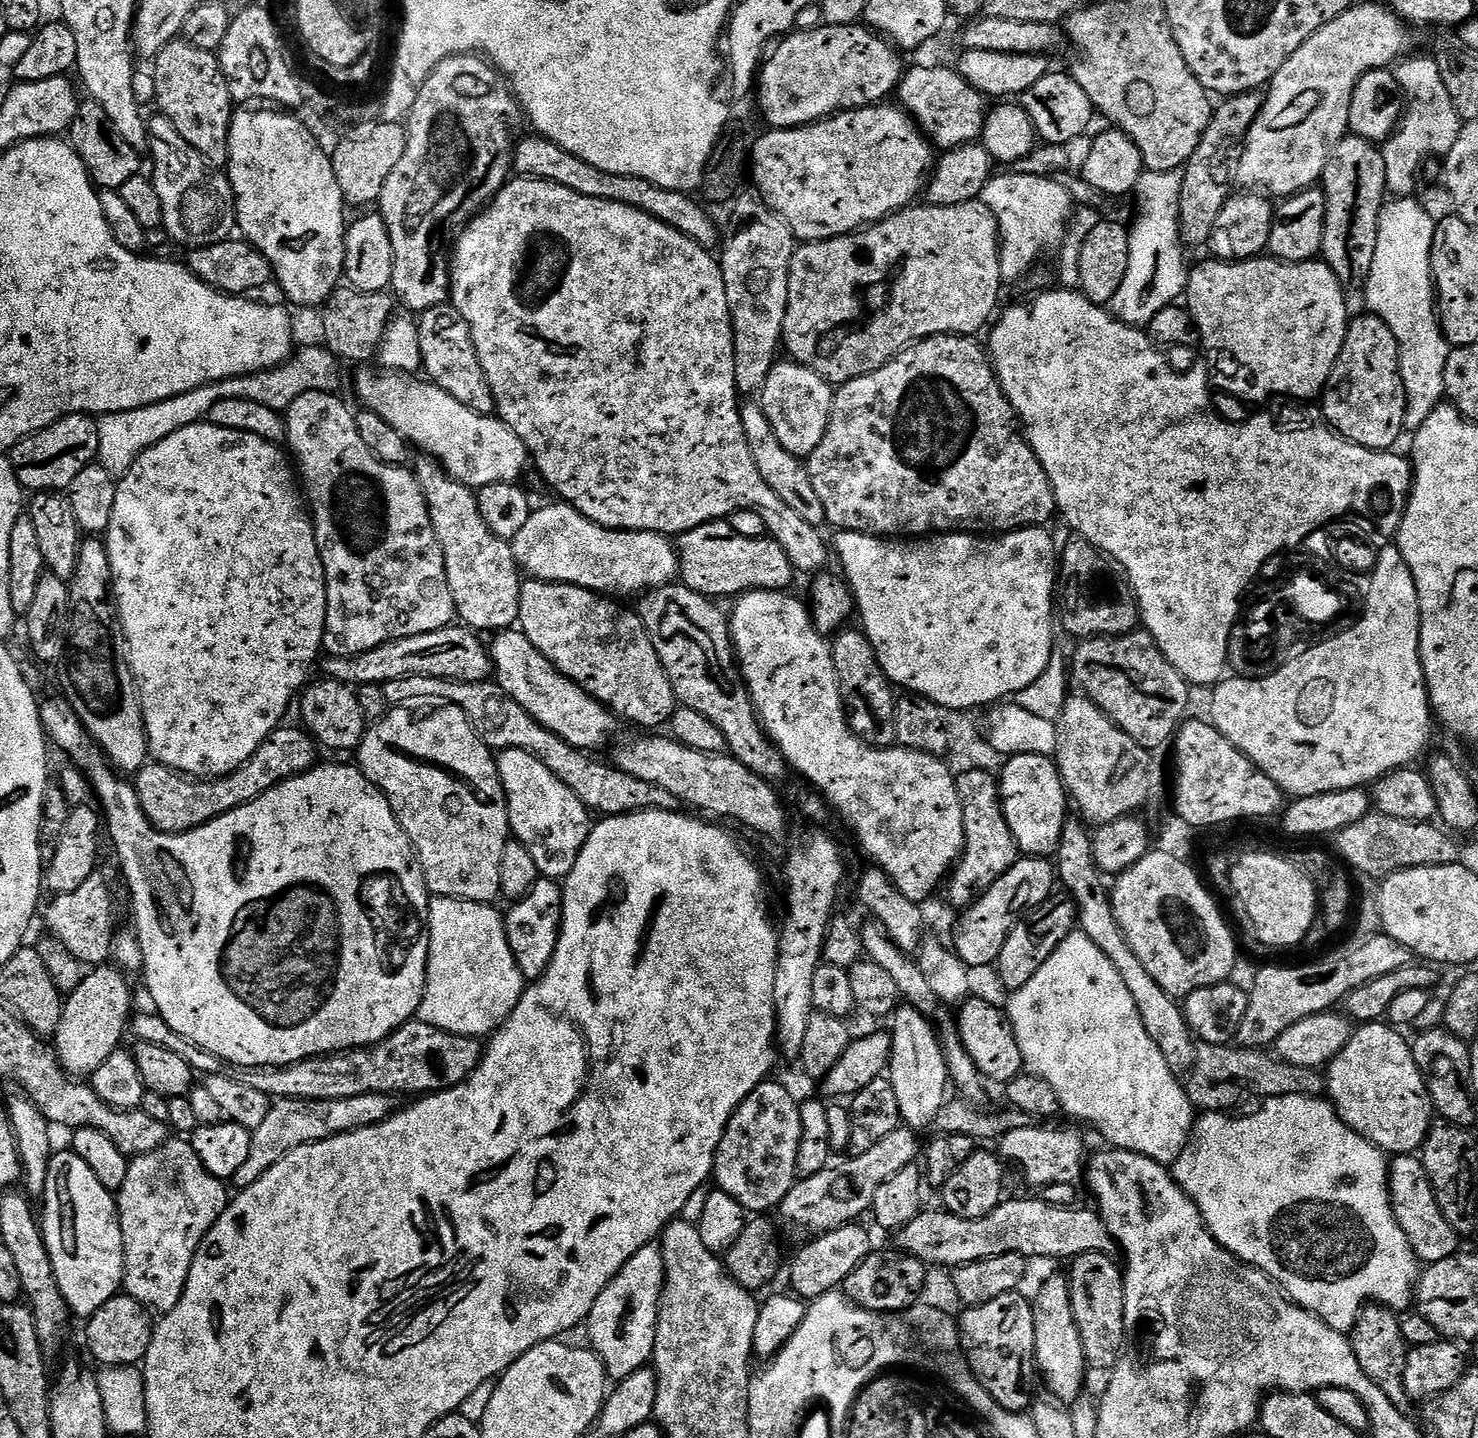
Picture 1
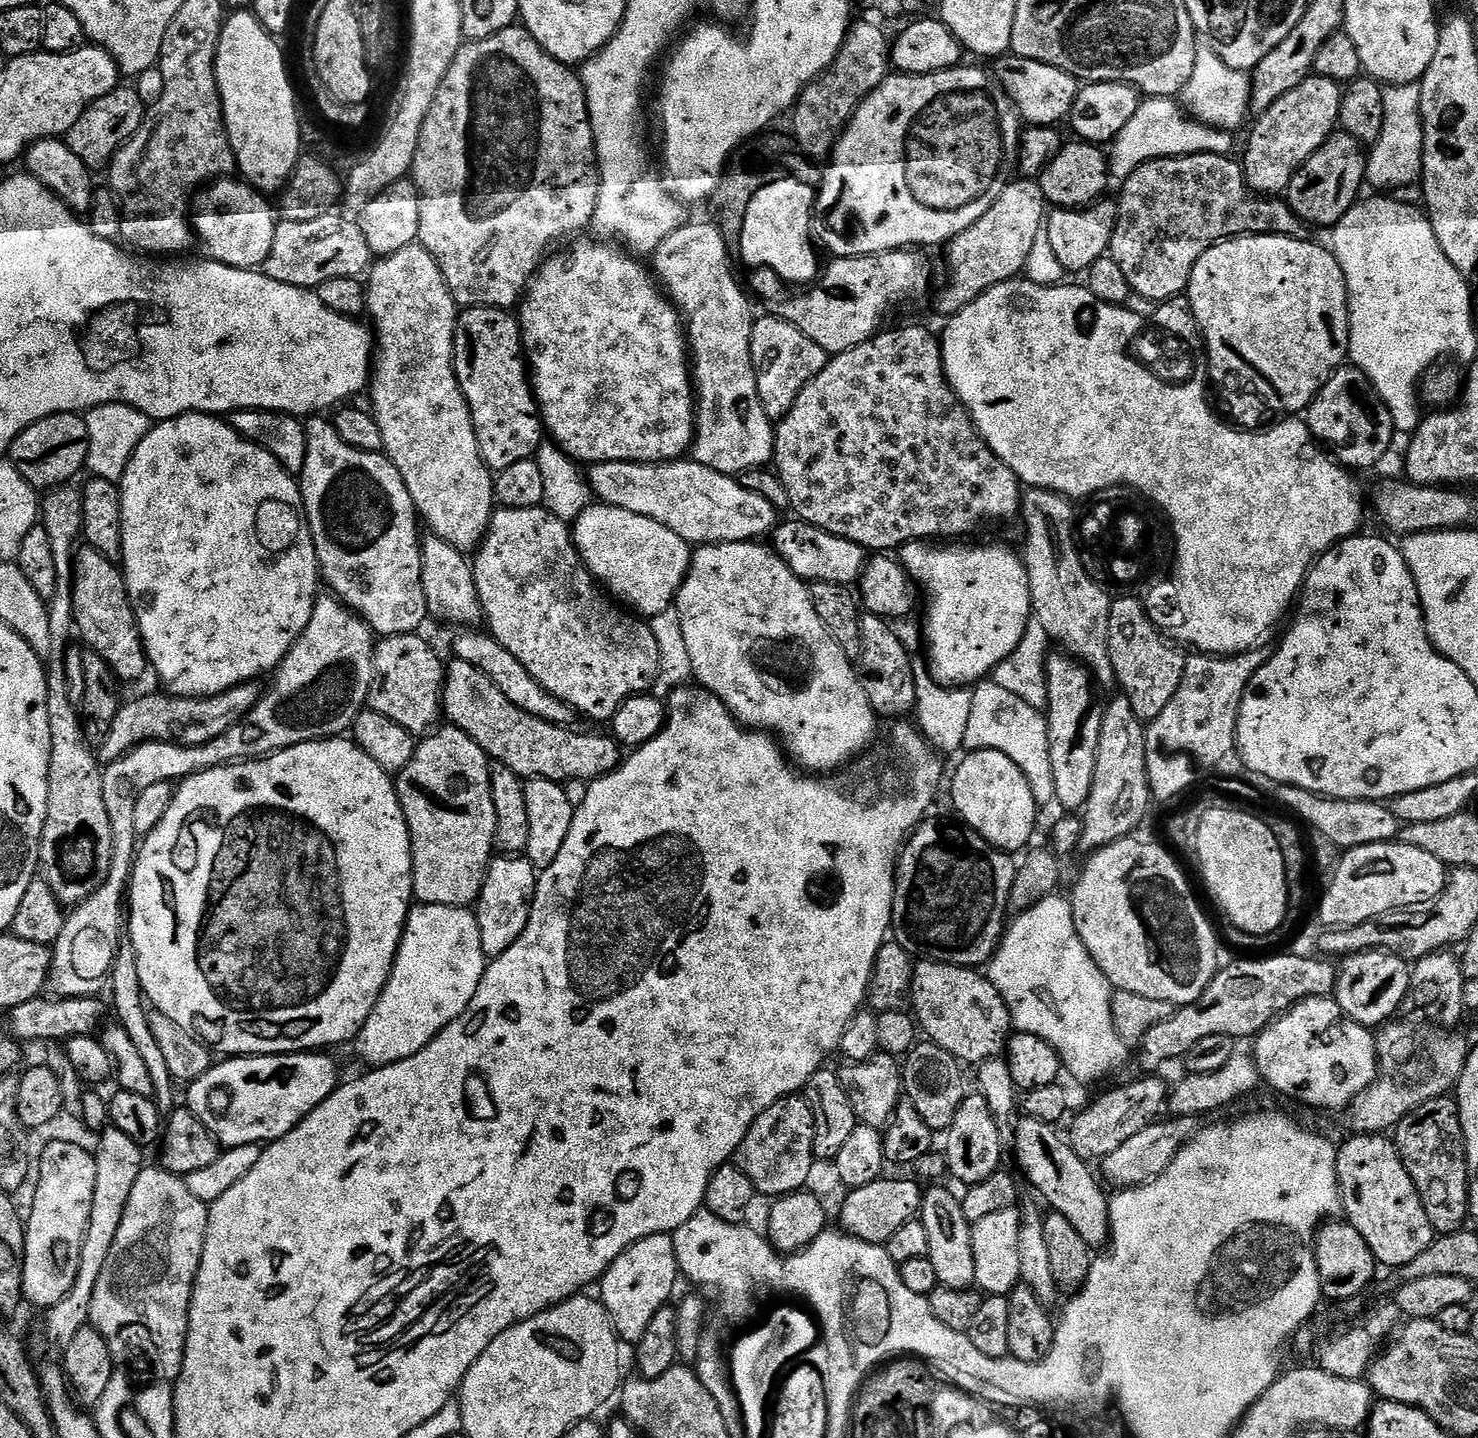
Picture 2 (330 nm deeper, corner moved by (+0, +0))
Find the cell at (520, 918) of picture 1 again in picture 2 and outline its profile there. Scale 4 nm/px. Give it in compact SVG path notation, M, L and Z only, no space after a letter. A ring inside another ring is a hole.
M501 855L489 864L480 899L474 905L485 957L501 956L506 950L510 950L510 946L514 946L514 942L518 942L530 918L532 899L536 897L537 879L537 873L527 858Z

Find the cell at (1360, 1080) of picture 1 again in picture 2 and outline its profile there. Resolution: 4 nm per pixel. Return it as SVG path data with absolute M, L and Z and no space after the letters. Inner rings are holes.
M1315 996L1304 1000L1282 1016L1276 1017L1268 1027L1255 1037L1254 1055L1260 1070L1260 1079L1276 1092L1305 1104L1308 1108L1321 1108L1324 1112L1340 1112L1352 1104L1376 1081L1378 1061L1376 1058L1376 1037L1373 1029L1349 1020L1339 1011L1335 999Z

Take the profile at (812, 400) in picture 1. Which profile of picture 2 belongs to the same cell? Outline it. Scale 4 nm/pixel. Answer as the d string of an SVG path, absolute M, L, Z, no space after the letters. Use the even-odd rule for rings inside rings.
M764 314L752 325L750 338L752 365L758 382L758 398L762 398L762 406L773 422L778 422L798 402L798 394L806 390L806 386L828 365L830 356L818 346L818 342L810 342L798 326L778 316Z

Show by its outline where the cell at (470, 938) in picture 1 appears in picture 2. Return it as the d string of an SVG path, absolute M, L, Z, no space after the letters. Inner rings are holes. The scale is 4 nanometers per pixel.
M417 903L412 911L408 913L408 921L404 927L404 933L400 939L400 945L396 951L396 961L392 967L390 978L386 982L386 986L382 990L382 994L378 998L378 1002L374 1006L374 1010L370 1010L370 1018L366 1018L366 1022L360 1027L360 1033L356 1035L354 1047L356 1052L362 1059L368 1063L369 1069L385 1068L388 1064L394 1062L402 1062L406 1058L410 1058L414 1054L418 1054L418 1050L422 1050L426 1045L436 1037L440 1031L446 1026L450 1026L460 1017L466 1010L466 1006L470 1006L470 1002L474 998L474 994L478 994L478 986L484 977L486 967L486 957L482 950L482 934L478 930L478 922L476 921L476 913L471 907L461 906L459 908L451 908L445 904L421 904Z

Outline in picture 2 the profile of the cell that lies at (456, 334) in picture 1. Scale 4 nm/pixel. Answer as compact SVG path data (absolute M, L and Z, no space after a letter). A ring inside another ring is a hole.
M465 308L457 315L454 334L454 370L458 386L472 411L474 434L478 438L478 450L485 466L493 473L535 457L545 439L544 421L540 418L540 406L532 390L530 369L524 355L524 336L520 333L520 321L511 311L503 308Z

